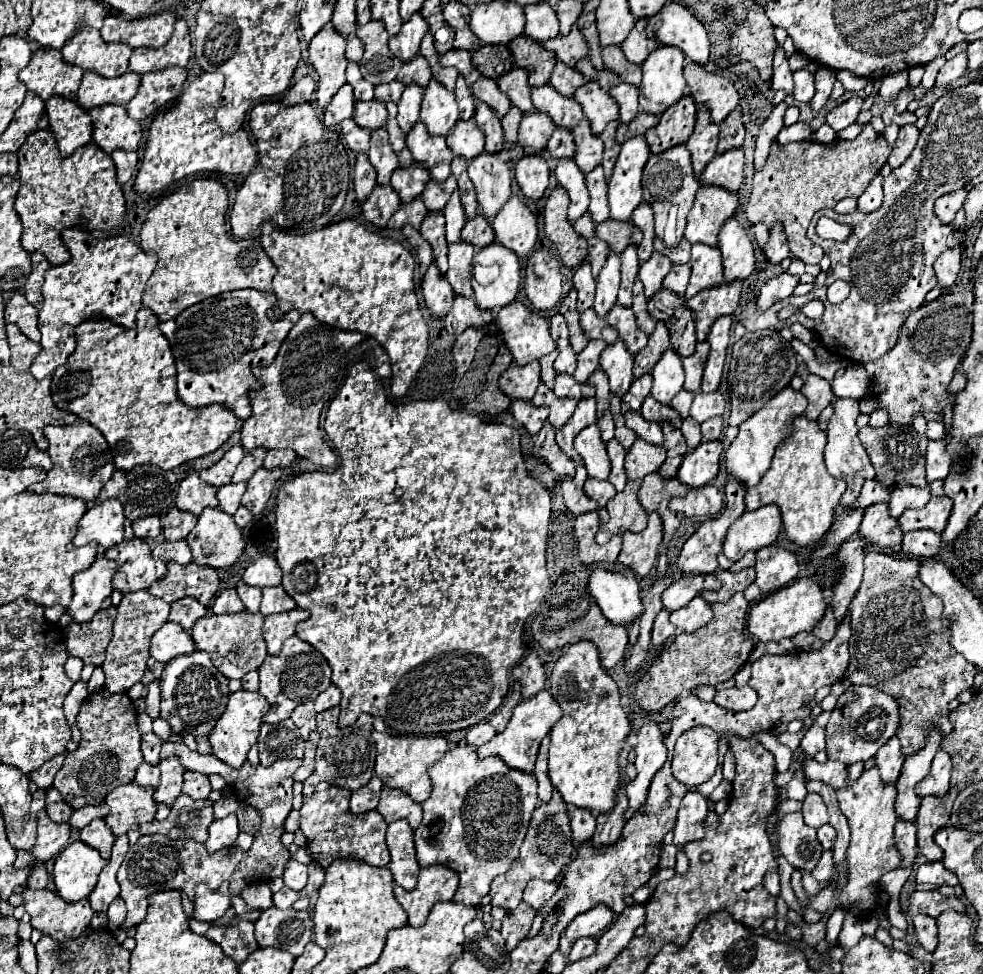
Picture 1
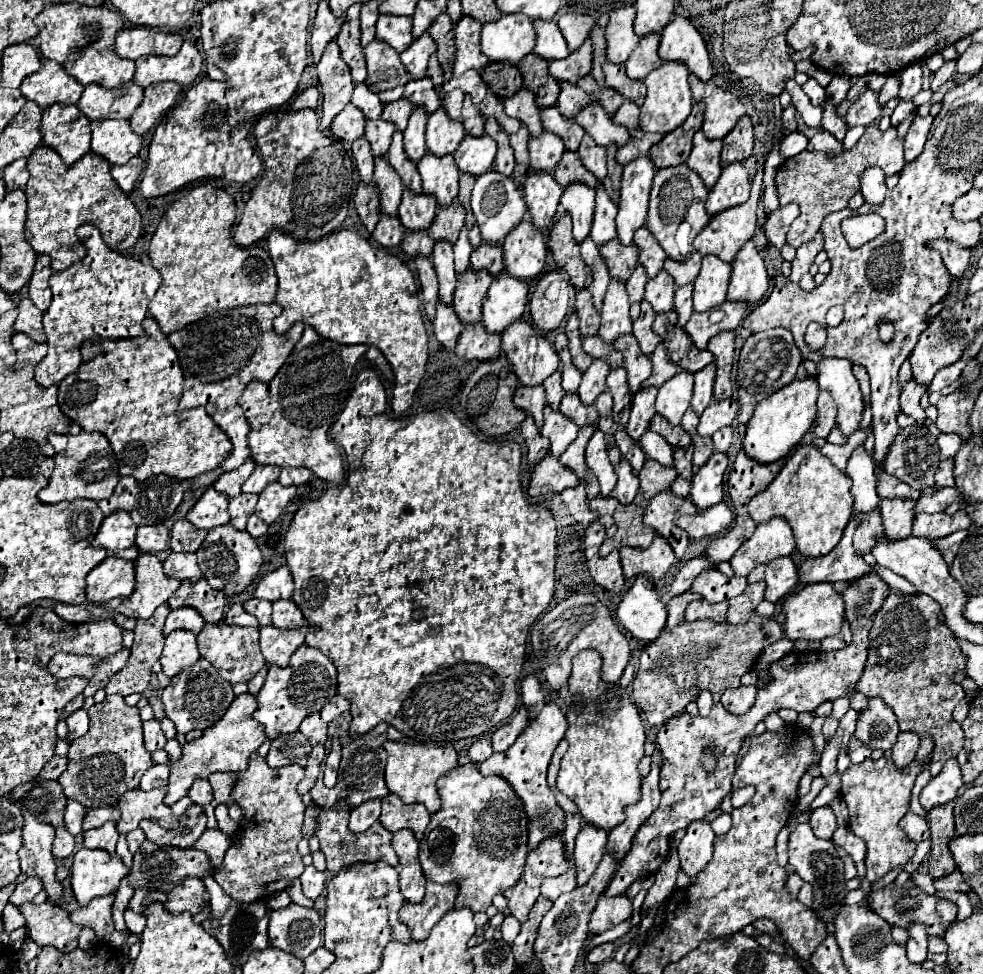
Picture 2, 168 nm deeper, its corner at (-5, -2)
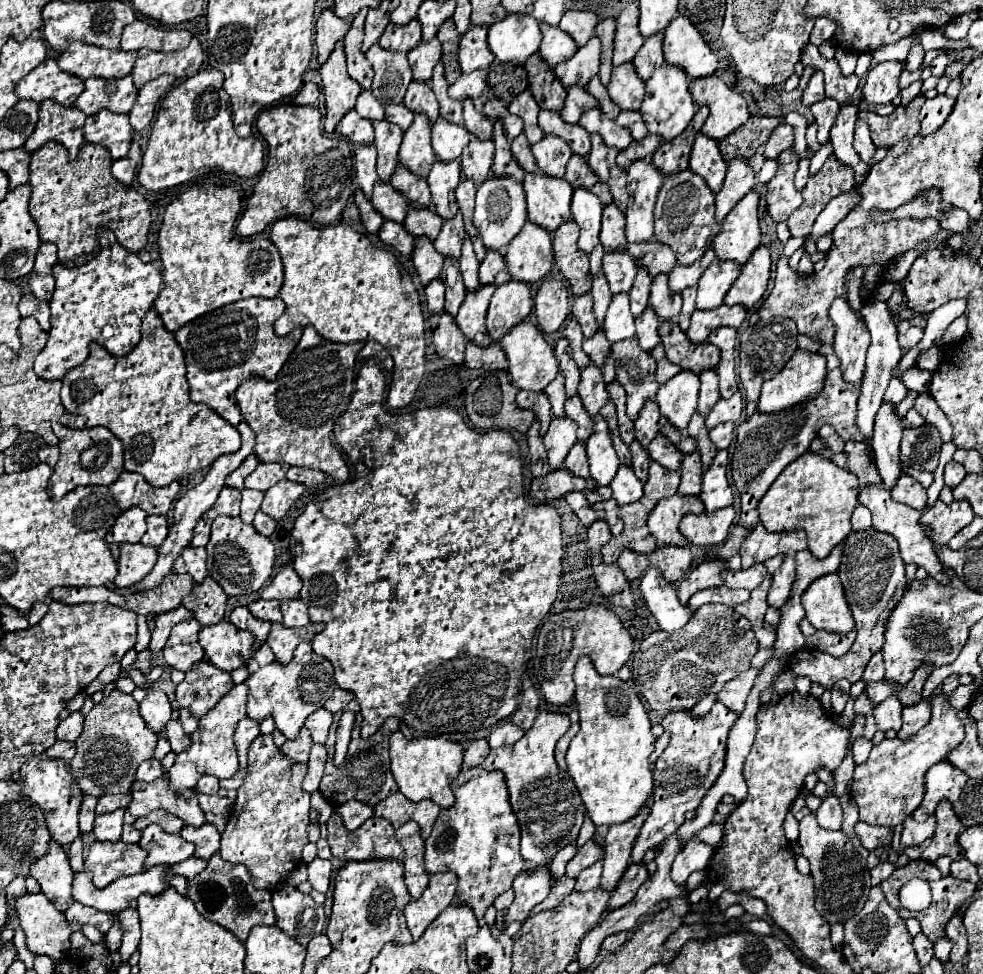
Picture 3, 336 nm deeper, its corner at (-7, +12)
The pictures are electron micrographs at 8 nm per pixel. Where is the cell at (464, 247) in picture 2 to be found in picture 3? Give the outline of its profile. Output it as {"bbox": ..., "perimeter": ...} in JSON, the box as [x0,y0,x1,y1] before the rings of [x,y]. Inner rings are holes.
{"bbox":[460,239,480,291],"perimeter":[[[466,239],[462,245],[462,257],[460,257],[460,273],[464,277],[464,285],[468,291],[476,291],[480,287],[478,281],[478,261],[474,257],[474,249],[472,249],[472,241]]]}

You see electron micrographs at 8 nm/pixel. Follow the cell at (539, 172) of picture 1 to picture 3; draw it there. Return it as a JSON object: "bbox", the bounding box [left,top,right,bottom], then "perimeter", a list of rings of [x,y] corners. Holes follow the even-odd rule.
{"bbox":[524,173,572,233],"perimeter":[[[526,173],[524,191],[528,199],[528,221],[554,233],[570,219],[572,187],[564,179],[542,173]]]}

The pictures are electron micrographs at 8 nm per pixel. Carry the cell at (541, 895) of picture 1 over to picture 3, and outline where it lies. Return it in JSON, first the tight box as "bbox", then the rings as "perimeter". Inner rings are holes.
{"bbox":[566,839,604,877],"perimeter":[[[590,839],[590,841],[576,853],[576,857],[568,863],[568,867],[566,867],[566,875],[576,877],[582,869],[594,865],[594,863],[600,861],[602,857],[604,857],[604,849],[598,847],[598,843],[594,843],[594,839]]]}

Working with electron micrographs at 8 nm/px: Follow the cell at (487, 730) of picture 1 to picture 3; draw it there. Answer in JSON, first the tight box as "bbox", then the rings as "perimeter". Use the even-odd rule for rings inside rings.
{"bbox":[464,739,490,767],"perimeter":[[[486,739],[472,741],[464,753],[464,767],[478,767],[486,759],[486,753],[490,753]]]}

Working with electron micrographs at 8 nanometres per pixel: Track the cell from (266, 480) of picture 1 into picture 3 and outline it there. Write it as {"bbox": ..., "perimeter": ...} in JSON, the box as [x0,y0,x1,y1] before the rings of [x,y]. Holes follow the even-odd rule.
{"bbox":[262,481,306,521],"perimeter":[[[278,481],[270,491],[264,493],[264,503],[262,503],[262,511],[266,515],[270,515],[274,521],[280,521],[288,509],[304,495],[306,487],[302,483],[294,483],[294,481]]]}

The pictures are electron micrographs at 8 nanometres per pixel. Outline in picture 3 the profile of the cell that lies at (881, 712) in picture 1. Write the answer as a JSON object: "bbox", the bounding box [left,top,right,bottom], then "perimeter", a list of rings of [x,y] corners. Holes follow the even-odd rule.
{"bbox":[874,695,902,731],"perimeter":[[[892,695],[886,701],[878,703],[874,709],[874,719],[880,731],[888,731],[888,729],[898,731],[902,727],[902,703],[898,701],[898,697]]]}

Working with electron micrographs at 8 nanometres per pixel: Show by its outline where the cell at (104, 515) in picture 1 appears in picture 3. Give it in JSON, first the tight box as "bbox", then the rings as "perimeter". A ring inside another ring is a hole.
{"bbox":[106,509,148,543],"perimeter":[[[142,509],[124,511],[108,531],[106,543],[138,543],[146,533],[146,517],[148,513],[142,513]]]}

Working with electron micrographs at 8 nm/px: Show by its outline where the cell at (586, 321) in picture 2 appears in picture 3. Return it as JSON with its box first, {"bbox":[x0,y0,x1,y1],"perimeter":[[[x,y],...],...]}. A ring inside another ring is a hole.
{"bbox":[572,293,598,339],"perimeter":[[[590,293],[576,297],[574,307],[572,307],[572,315],[580,323],[582,333],[584,333],[586,339],[592,337],[598,331],[598,325],[596,325],[596,319],[594,319],[594,311],[592,311],[592,295]]]}

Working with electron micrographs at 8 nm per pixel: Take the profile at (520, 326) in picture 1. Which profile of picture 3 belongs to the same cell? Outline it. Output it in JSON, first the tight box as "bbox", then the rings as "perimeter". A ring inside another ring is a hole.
{"bbox":[500,321,558,391],"perimeter":[[[524,321],[522,325],[516,325],[514,329],[510,329],[510,333],[506,333],[500,339],[500,347],[504,349],[506,357],[508,357],[508,373],[510,373],[510,381],[516,389],[520,391],[544,391],[548,387],[548,383],[552,383],[558,375],[558,359],[554,355],[554,349],[544,341],[540,329],[530,323]]]}

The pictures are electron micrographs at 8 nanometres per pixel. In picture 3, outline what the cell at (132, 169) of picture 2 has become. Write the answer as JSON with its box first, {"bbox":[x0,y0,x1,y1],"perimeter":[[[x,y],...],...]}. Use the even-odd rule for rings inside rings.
{"bbox":[112,143,142,185],"perimeter":[[[132,143],[128,155],[124,159],[118,159],[112,163],[112,175],[124,183],[124,185],[130,185],[134,181],[134,175],[136,175],[136,169],[138,169],[138,163],[142,159],[142,151],[140,151],[140,145],[138,143]]]}

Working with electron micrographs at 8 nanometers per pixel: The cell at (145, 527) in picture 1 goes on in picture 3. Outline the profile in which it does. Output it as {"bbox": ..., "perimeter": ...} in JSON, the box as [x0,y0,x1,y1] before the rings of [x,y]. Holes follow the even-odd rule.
{"bbox":[142,515,168,547],"perimeter":[[[148,515],[148,531],[142,537],[142,545],[160,547],[166,537],[168,537],[168,521],[166,521],[166,517]]]}

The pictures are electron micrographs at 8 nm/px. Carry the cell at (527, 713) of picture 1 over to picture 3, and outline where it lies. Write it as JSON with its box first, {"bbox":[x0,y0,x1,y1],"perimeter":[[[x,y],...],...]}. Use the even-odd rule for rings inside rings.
{"bbox":[482,711,586,865],"perimeter":[[[540,711],[534,725],[524,733],[524,737],[518,743],[490,751],[490,755],[482,763],[482,769],[502,771],[504,777],[506,777],[506,785],[508,785],[508,793],[510,793],[510,805],[514,809],[514,815],[516,815],[518,825],[520,825],[520,835],[522,835],[520,853],[532,865],[548,865],[560,849],[564,849],[566,845],[572,845],[578,839],[580,827],[584,823],[586,811],[584,811],[584,803],[580,799],[580,793],[578,793],[572,777],[566,771],[562,771],[556,765],[556,759],[554,759],[556,741],[568,731],[568,727],[570,727],[570,721],[568,721],[566,715]]]}

